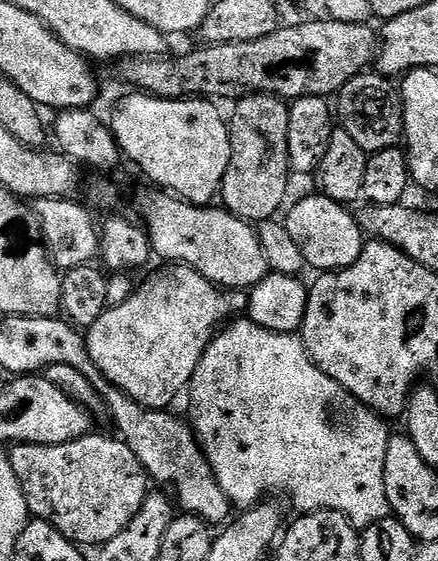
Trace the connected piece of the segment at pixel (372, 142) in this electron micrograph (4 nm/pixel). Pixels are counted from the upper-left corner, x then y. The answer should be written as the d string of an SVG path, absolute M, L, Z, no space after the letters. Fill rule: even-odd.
M363 74L352 78L336 94L336 116L340 126L367 154L399 147L402 134L402 102L400 92L381 74ZM338 100L338 104L337 104Z

